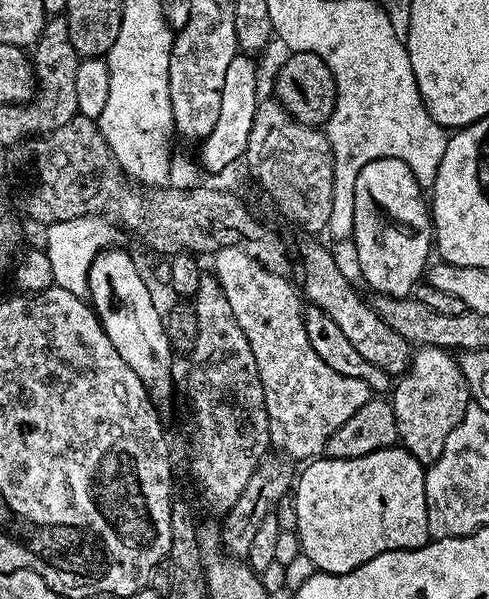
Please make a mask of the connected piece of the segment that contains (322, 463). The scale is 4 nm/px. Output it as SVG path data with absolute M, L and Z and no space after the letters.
M402 445L378 449L374 453L366 453L366 457L354 457L353 459L330 459L327 457L317 457L307 464L304 472L299 472L294 483L294 496L298 513L298 523L295 529L296 536L300 538L300 549L303 555L310 557L314 561L317 572L325 575L341 575L350 573L358 569L366 561L378 557L387 551L413 551L423 547L429 542L428 534L428 506L426 505L426 485L424 477L426 474L425 464L418 462L413 455Z

